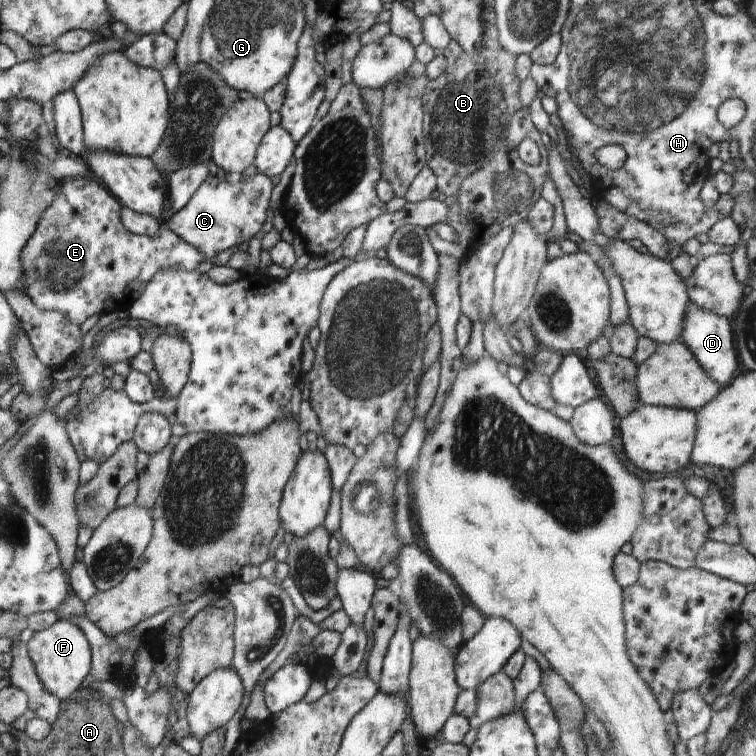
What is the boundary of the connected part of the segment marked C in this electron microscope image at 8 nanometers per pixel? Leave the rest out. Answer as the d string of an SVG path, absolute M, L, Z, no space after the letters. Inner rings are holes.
M210 174L186 206L170 213L163 224L187 244L198 248L201 254L208 256L208 261L213 261L222 251L249 242L260 232L266 222L272 190L272 180L262 176L245 180L229 177L224 182L218 182L217 176Z

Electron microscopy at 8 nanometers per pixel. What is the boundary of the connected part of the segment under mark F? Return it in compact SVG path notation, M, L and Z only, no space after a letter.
M58 619L52 627L34 633L26 646L36 673L47 692L62 701L68 700L73 692L83 686L92 668L92 650L84 632L77 625Z

